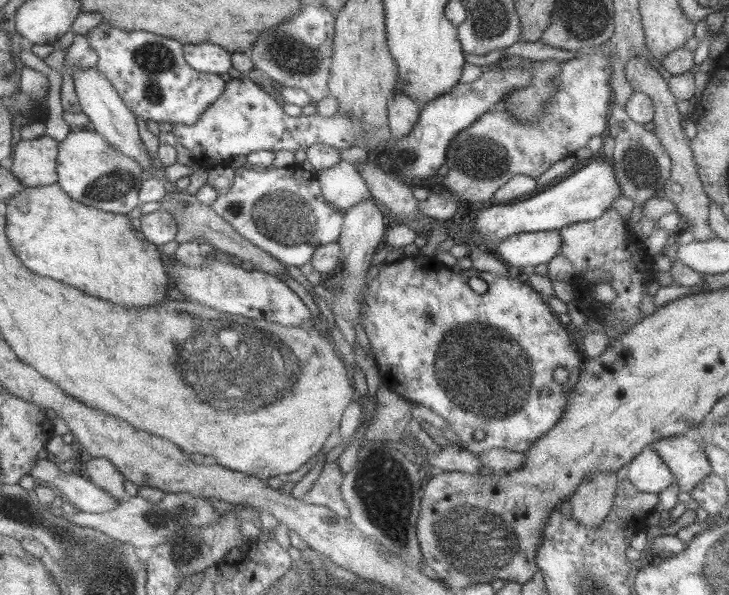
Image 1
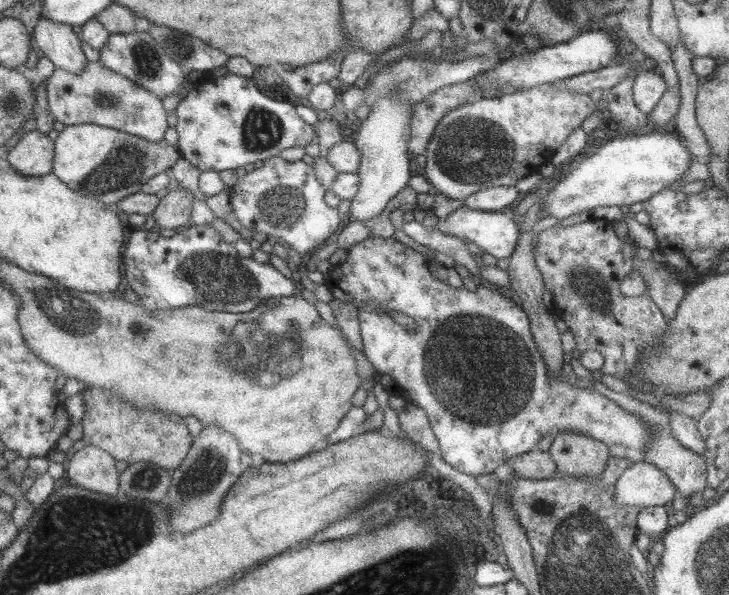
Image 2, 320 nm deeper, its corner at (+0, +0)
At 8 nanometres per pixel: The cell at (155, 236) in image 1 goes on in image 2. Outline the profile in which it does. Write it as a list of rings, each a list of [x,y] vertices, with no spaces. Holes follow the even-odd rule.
[[[179,187],[177,190],[168,190],[159,199],[157,206],[153,209],[152,216],[156,228],[175,229],[177,226],[185,227],[189,221],[193,195],[188,189]]]

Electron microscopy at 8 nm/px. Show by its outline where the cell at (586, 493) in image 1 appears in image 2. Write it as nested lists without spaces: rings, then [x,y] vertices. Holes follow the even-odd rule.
[[[559,431],[548,453],[556,464],[558,475],[592,479],[606,467],[608,446],[601,441],[575,431]]]

